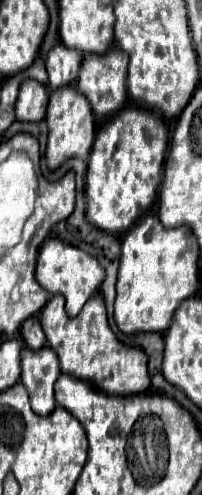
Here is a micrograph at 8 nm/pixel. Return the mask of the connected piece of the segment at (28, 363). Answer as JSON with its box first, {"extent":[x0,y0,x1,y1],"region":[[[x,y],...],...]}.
{"extent":[20,344,60,414],"region":[[[22,344],[22,374],[20,382],[26,386],[32,410],[36,414],[50,414],[56,408],[54,402],[54,382],[60,376],[58,356],[50,346],[42,346],[40,350],[32,350]]]}

